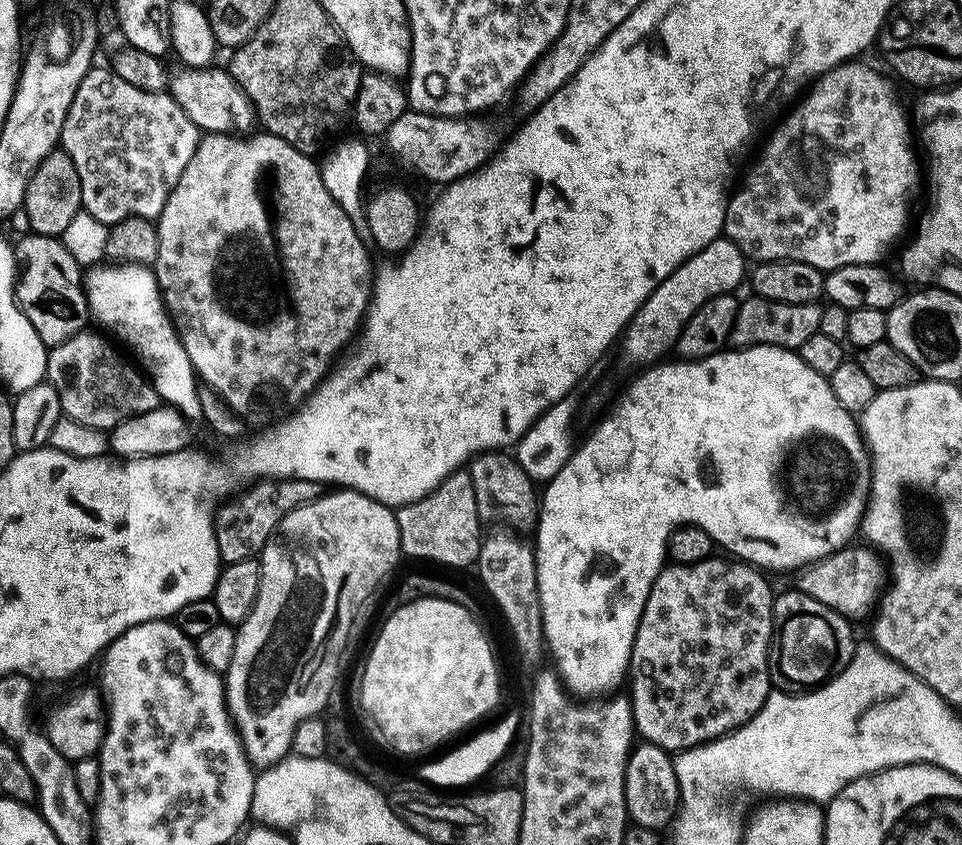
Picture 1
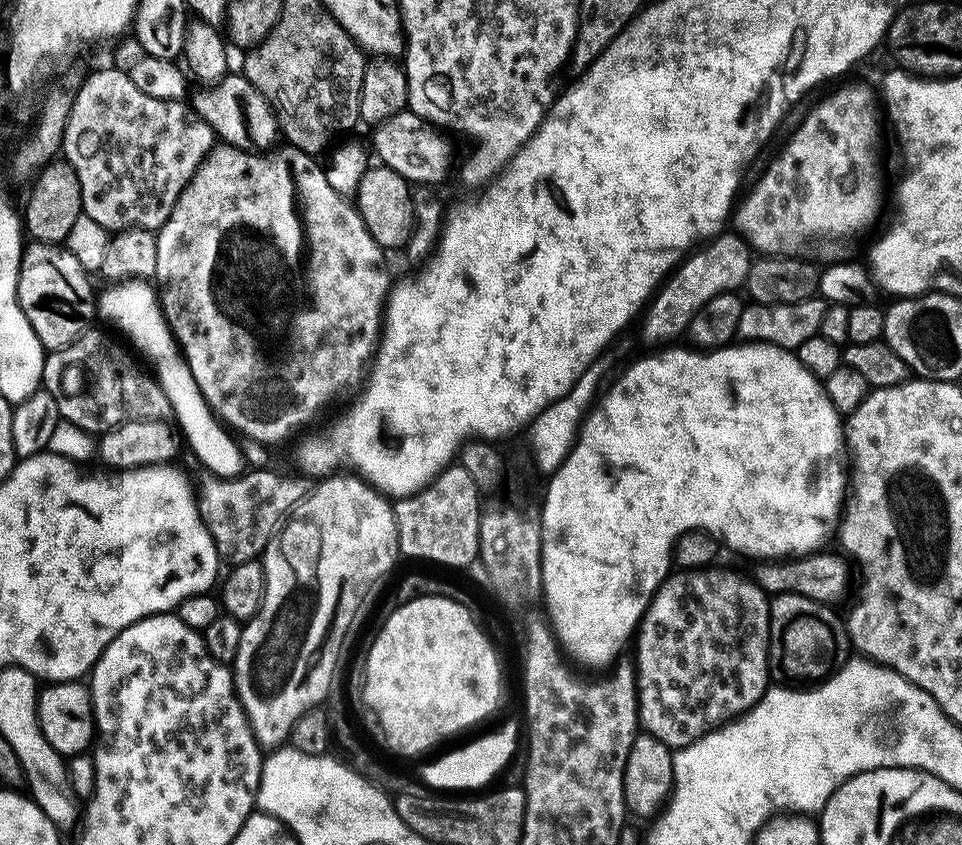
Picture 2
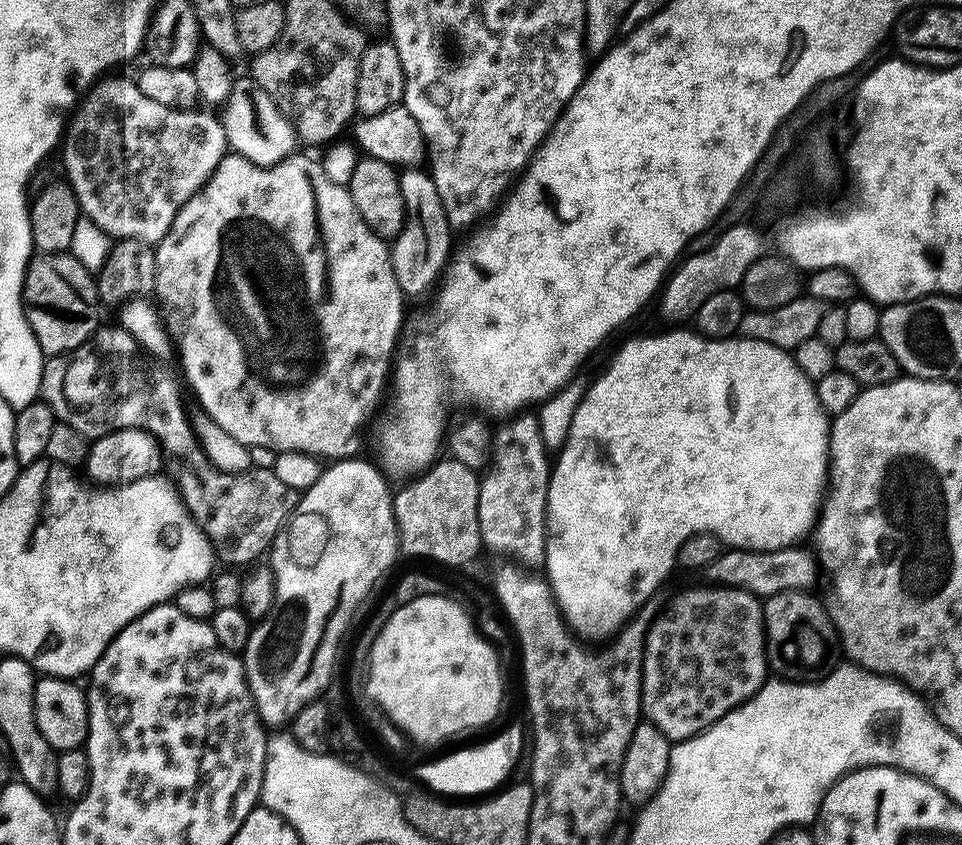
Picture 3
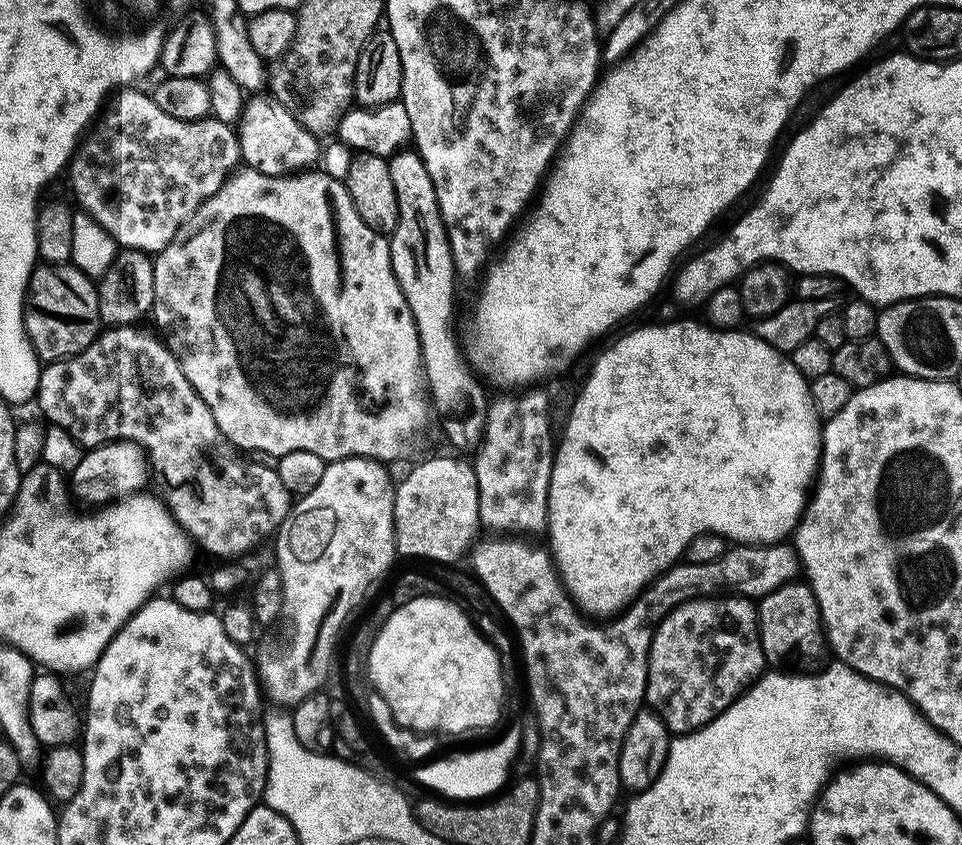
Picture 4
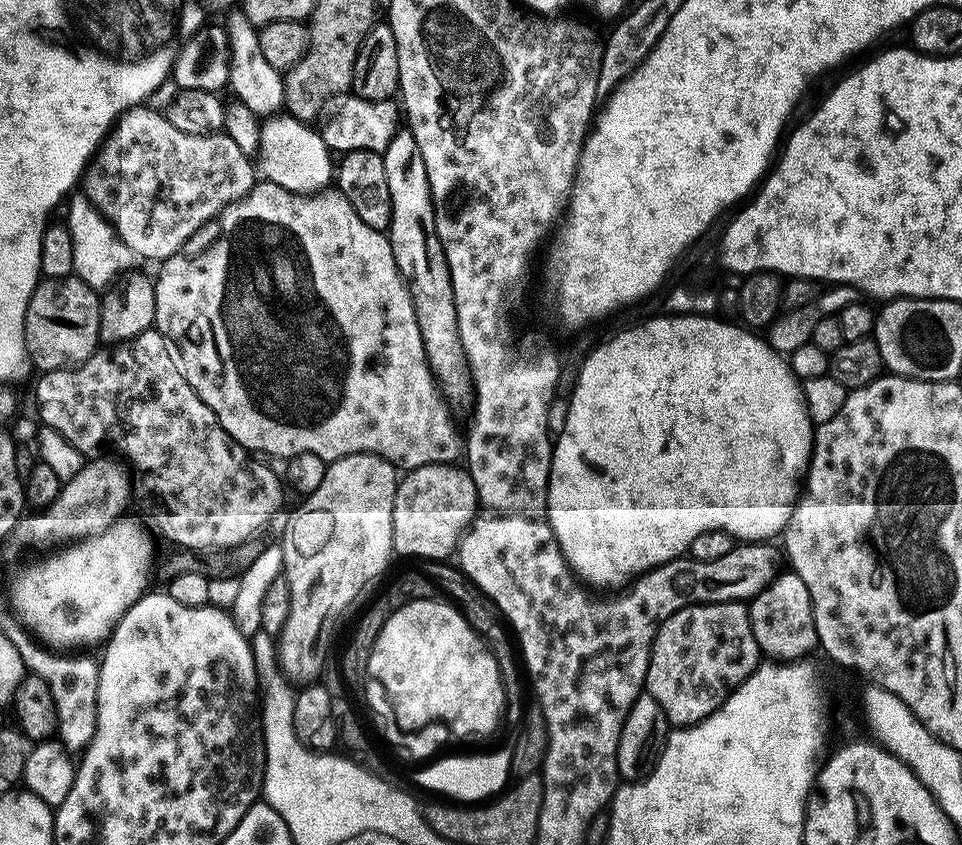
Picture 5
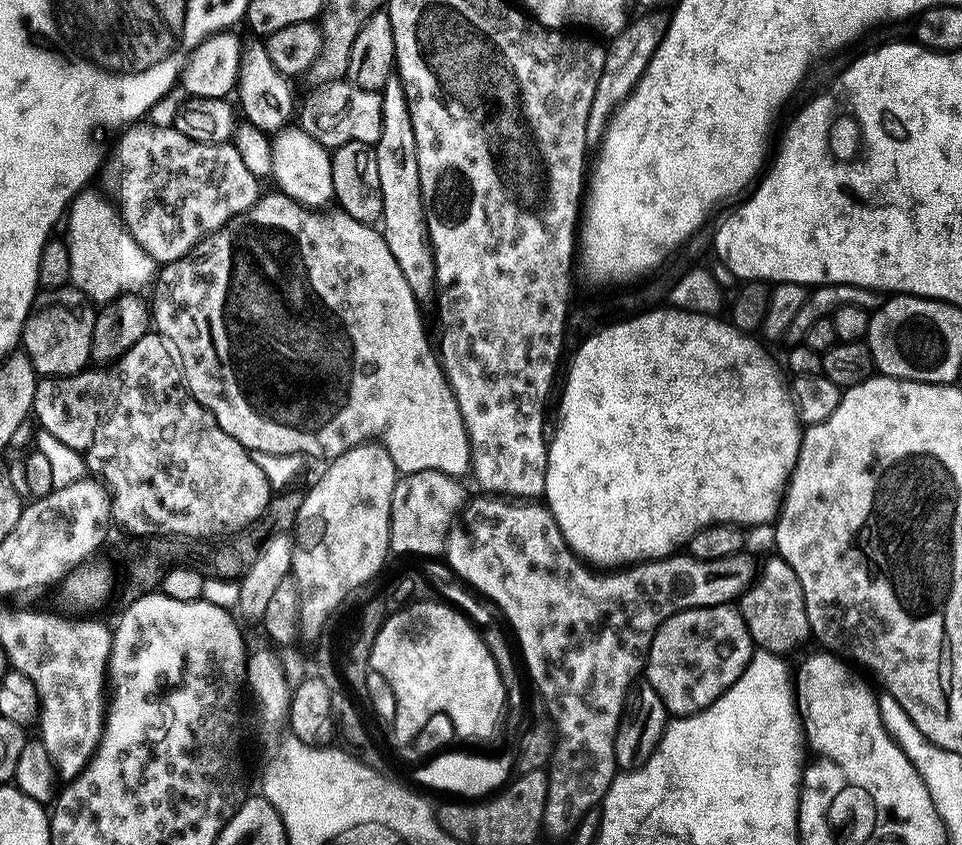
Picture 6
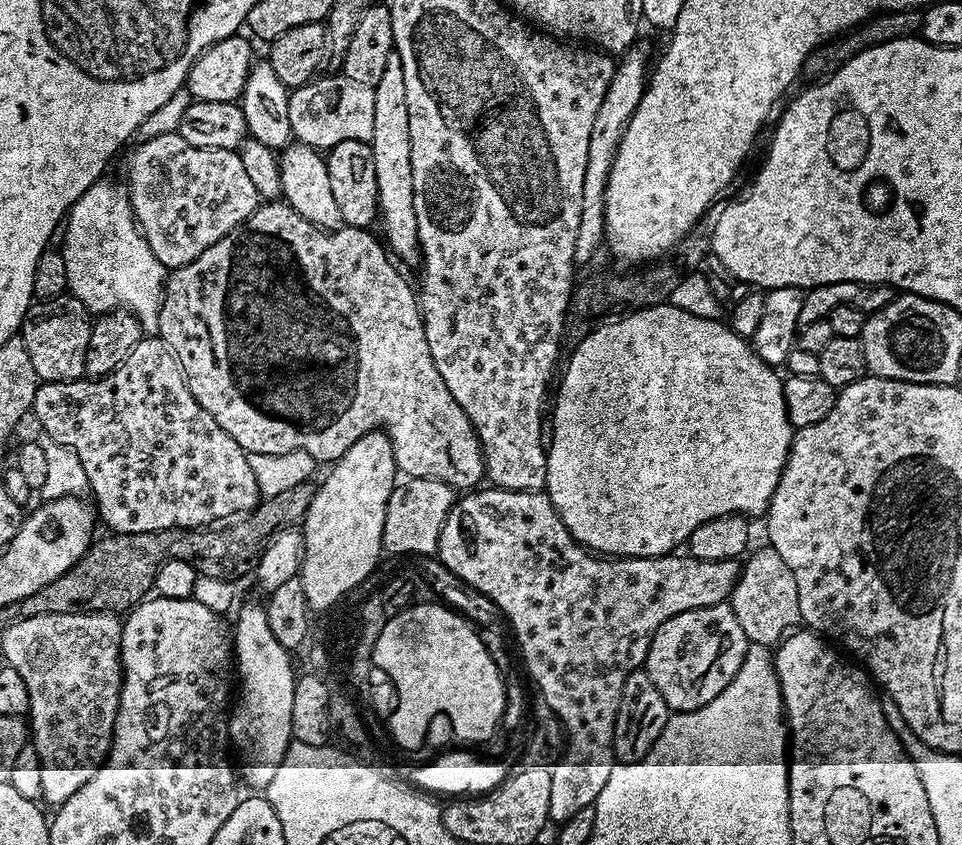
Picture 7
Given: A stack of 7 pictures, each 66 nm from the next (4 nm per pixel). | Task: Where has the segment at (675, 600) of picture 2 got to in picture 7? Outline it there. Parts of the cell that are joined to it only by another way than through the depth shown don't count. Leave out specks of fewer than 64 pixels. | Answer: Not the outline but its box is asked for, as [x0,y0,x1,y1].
[643,603,749,713]

